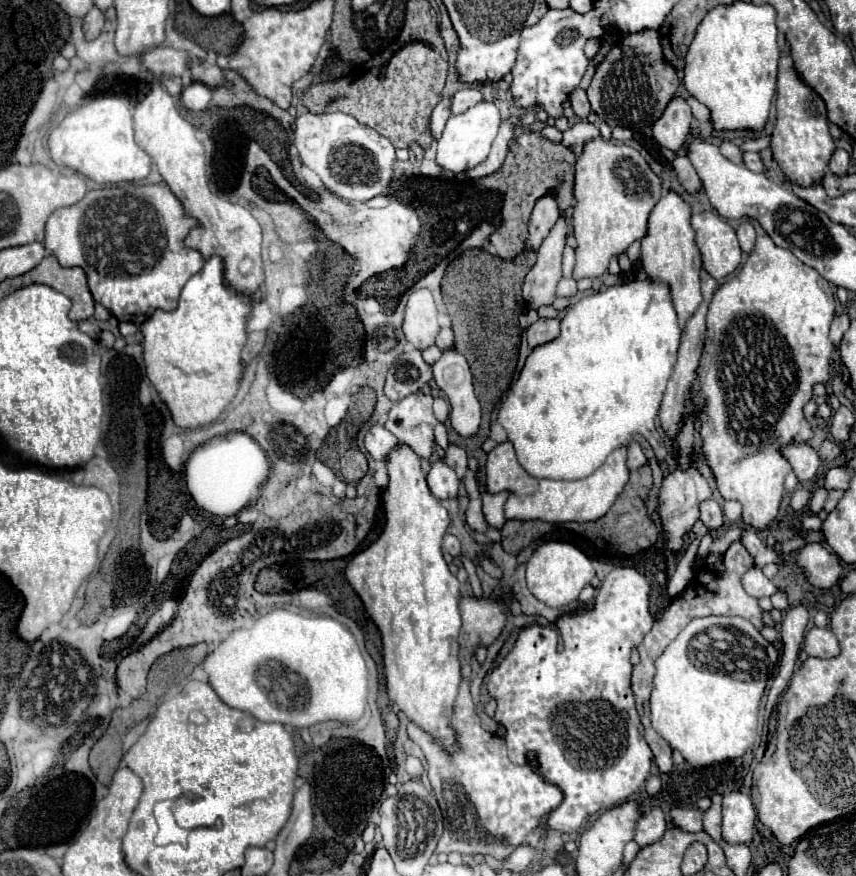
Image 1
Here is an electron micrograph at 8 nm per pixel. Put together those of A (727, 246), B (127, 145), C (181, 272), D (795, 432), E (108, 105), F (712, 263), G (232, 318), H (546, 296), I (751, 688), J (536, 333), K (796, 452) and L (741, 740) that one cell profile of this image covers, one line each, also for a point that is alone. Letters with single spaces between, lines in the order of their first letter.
A F
B E
C
D
G
H
I L
J
K

